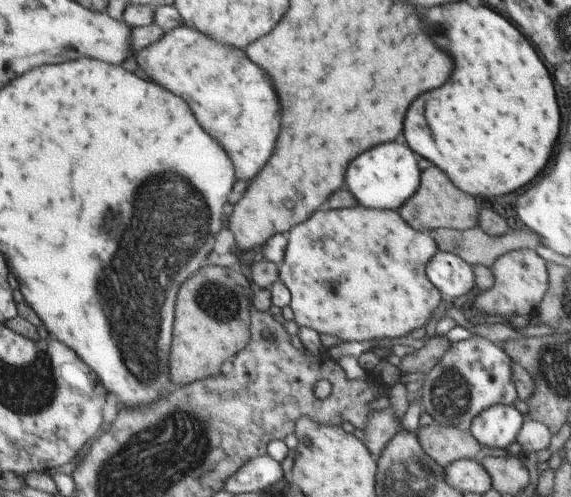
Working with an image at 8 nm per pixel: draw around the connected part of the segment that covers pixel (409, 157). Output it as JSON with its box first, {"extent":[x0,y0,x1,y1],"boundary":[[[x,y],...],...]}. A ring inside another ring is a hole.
{"extent":[345,143,420,211],"boundary":[[[405,143],[379,144],[361,156],[357,156],[345,174],[345,186],[355,196],[359,205],[375,210],[397,211],[400,206],[417,192],[420,174],[419,157]]]}

